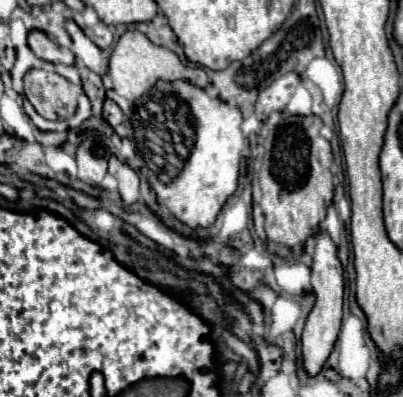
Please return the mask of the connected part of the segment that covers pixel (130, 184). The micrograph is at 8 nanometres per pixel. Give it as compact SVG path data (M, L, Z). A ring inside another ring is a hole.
M112 155L110 161L108 161L108 173L118 179L118 191L120 191L120 195L122 195L124 203L126 203L126 205L136 203L138 197L140 197L140 193L138 193L140 179L138 179L136 171L134 171L130 165L126 165L124 161L120 161L118 157Z

